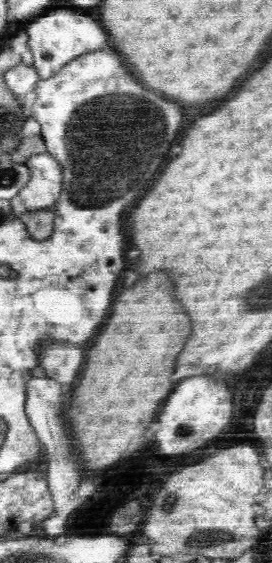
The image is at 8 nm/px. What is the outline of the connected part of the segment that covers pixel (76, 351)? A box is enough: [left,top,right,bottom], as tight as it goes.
[41,341,86,393]

